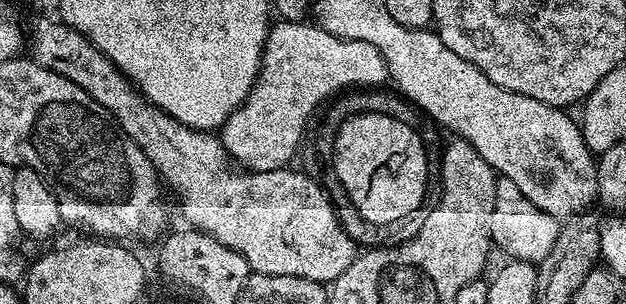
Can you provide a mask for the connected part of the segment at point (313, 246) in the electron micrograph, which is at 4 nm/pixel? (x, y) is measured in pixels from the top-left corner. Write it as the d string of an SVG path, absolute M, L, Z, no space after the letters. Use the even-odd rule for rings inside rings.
M37 18L31 25L31 33L29 29L29 49L30 45L30 60L36 61L49 71L57 71L57 75L65 75L69 83L77 83L77 87L88 93L123 133L133 139L133 143L137 143L141 151L145 151L149 163L153 163L166 188L168 185L179 196L179 205L183 208L184 219L187 220L184 222L190 228L199 229L217 239L217 243L225 243L225 247L240 253L254 272L333 283L354 263L357 256L355 241L349 239L337 210L331 206L330 199L314 176L307 174L306 177L303 173L294 173L294 168L291 167L260 173L240 171L233 167L222 140L214 132L190 129L187 125L174 121L153 102L146 101L131 80L109 58L97 51L77 30L64 25L62 20Z

